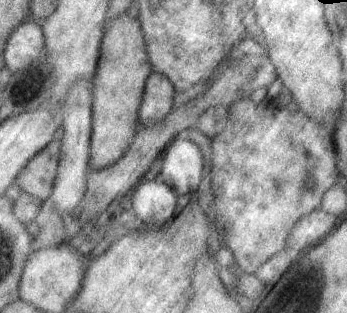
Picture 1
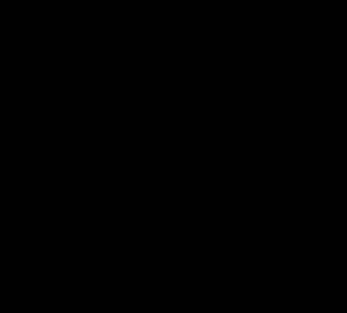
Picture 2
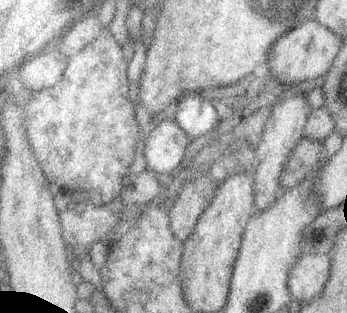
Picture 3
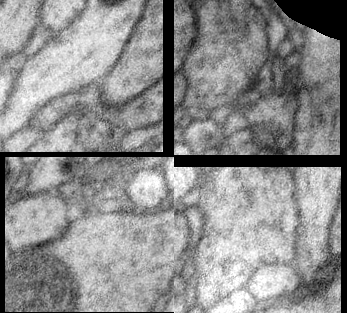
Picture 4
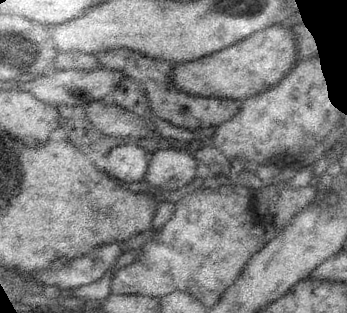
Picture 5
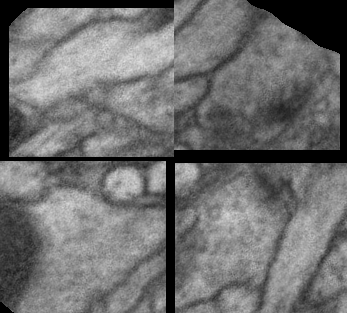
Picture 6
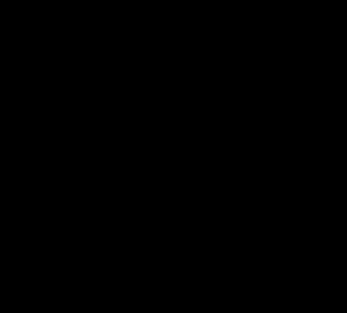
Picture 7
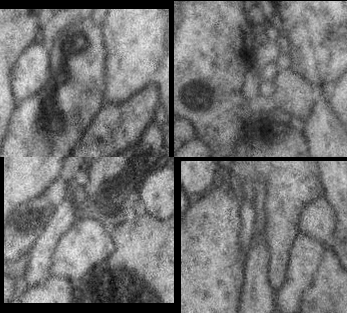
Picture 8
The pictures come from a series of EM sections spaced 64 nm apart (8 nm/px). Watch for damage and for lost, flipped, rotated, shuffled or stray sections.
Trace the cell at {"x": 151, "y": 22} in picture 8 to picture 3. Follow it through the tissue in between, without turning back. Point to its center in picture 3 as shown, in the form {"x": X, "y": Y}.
{"x": 208, "y": 255}

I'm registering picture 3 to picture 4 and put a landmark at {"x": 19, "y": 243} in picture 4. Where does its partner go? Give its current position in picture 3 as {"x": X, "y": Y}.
{"x": 306, "y": 31}

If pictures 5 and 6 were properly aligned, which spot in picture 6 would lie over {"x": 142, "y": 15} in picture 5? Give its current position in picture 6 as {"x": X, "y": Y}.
{"x": 103, "y": 42}

